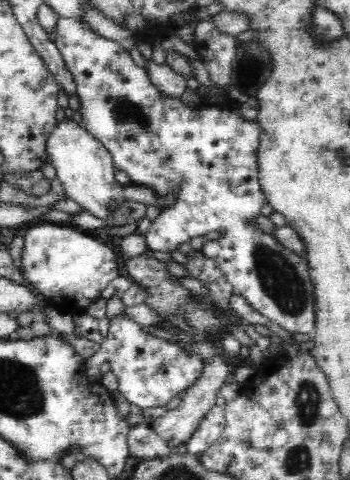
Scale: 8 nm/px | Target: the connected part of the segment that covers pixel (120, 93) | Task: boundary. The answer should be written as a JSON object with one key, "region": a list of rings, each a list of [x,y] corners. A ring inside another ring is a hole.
{"region":[[[60,17],[56,37],[54,43],[77,84],[85,130],[109,150],[114,169],[125,171],[131,178],[132,186],[153,189],[157,198],[164,200],[169,195],[176,195],[171,205],[163,205],[163,209],[159,207],[159,214],[144,233],[147,248],[173,253],[191,239],[223,231],[219,239],[204,241],[201,251],[221,268],[233,294],[241,295],[257,313],[287,332],[313,336],[317,318],[314,316],[314,285],[310,281],[308,261],[285,247],[274,234],[263,232],[253,224],[266,204],[259,182],[256,154],[261,133],[259,124],[246,120],[242,113],[235,110],[222,111],[217,106],[209,106],[209,109],[193,111],[183,107],[177,98],[161,95],[151,84],[146,71],[135,65],[130,53],[121,44],[98,36],[77,19]]]}

